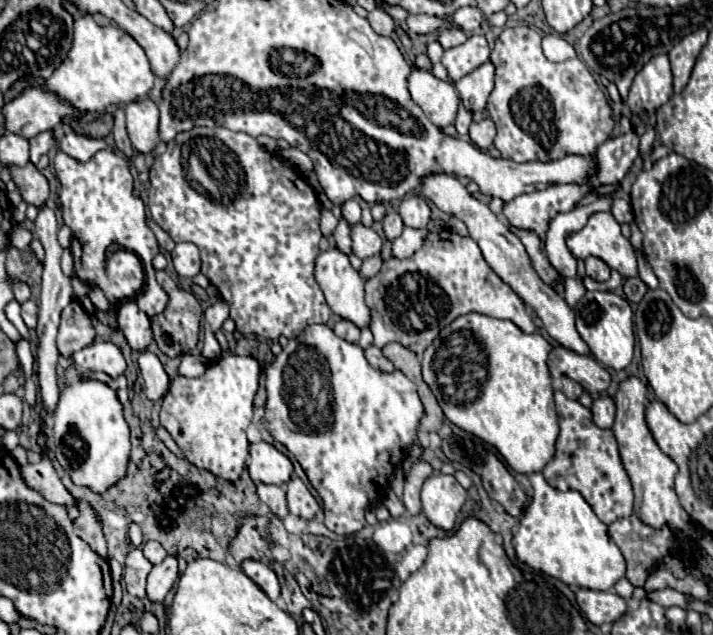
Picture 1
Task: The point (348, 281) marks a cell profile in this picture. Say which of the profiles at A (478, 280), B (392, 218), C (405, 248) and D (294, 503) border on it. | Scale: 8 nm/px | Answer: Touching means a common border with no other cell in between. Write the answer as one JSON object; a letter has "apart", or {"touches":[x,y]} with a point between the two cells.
{"A":{"touches":[367,304]},"B":"apart","C":"apart","D":"apart"}

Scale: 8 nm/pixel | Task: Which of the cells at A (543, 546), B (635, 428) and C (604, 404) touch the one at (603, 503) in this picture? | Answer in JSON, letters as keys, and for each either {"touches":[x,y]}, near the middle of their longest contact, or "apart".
{"A":{"touches":[579,494]},"B":{"touches":[624,469]},"C":{"touches":[595,422]}}

